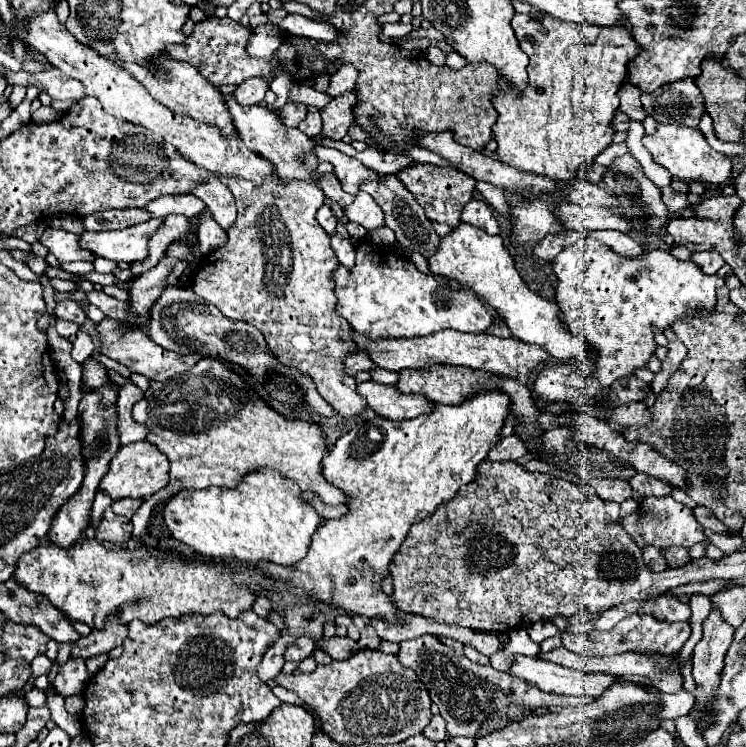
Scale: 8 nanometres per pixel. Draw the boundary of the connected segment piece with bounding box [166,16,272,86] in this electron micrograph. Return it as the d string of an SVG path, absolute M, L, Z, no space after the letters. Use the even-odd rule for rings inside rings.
M210 16L210 18L202 20L202 22L198 22L194 26L192 34L182 44L172 44L166 50L174 60L182 60L182 62L188 62L194 68L198 68L198 72L208 82L212 82L214 86L240 84L250 76L262 76L266 80L272 80L272 66L268 62L264 62L264 60L250 58L246 54L248 38L250 38L250 30L240 26L238 22L234 22L230 18Z

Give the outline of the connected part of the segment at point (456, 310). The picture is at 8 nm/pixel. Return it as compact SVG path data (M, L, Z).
M362 240L356 244L356 264L354 268L342 268L342 264L332 272L338 294L338 314L348 320L348 324L362 334L370 334L370 338L414 338L426 336L440 330L460 330L460 332L486 332L494 324L494 314L466 292L454 280L446 280L446 276L424 274L420 272L410 258L400 256L394 246L376 246L370 240Z

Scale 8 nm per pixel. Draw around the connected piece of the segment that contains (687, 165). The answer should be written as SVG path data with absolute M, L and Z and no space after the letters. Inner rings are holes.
M660 124L656 134L644 136L642 144L646 150L652 154L652 158L662 164L674 178L680 180L694 180L694 182L704 182L704 184L714 184L720 186L730 178L730 158L724 154L718 154L710 144L706 142L704 134L694 128L678 126L678 124Z

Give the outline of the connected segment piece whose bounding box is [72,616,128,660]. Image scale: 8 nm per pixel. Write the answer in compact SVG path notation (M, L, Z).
M110 616L110 620L106 620L106 628L102 630L92 630L88 636L80 638L72 650L72 656L82 656L82 658L90 658L102 652L110 652L114 646L122 646L124 638L128 634L128 624L122 624L118 620L118 616Z

